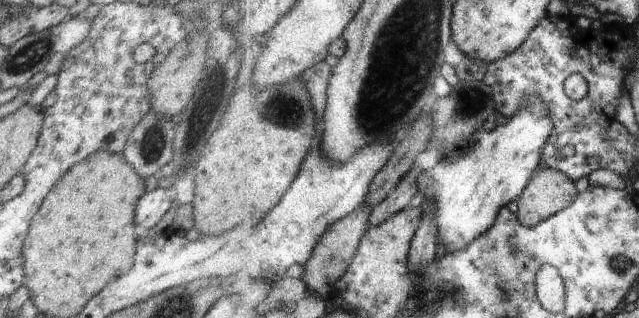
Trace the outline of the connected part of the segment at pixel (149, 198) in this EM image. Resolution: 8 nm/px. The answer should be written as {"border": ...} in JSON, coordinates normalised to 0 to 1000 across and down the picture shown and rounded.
{"border":[[[255,591],[230,601],[213,638],[213,701],[225,720],[244,720],[272,632],[271,607]]]}

